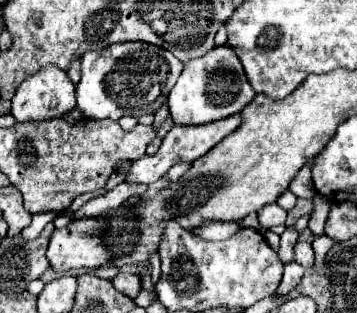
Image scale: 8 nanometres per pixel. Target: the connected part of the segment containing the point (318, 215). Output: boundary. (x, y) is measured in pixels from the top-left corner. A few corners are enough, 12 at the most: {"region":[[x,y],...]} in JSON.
{"region":[[314,196],[314,210],[308,222],[312,234],[324,234],[331,202]]}

